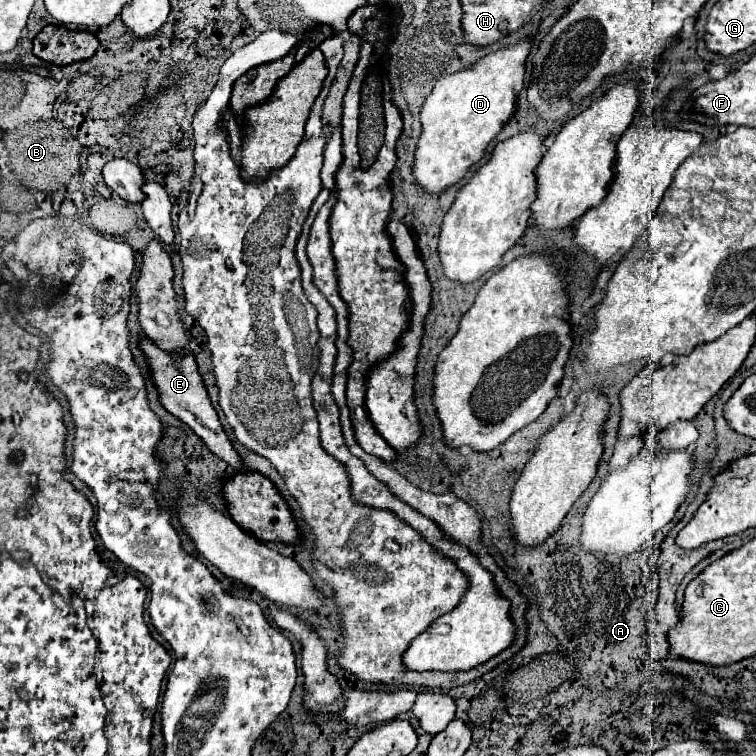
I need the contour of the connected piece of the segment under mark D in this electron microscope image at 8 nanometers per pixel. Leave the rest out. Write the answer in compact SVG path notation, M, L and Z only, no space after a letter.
M530 39L500 49L496 53L490 53L480 61L476 61L470 69L446 75L436 83L436 87L432 89L432 93L428 95L428 99L420 109L422 135L416 143L414 165L412 165L412 175L418 187L422 187L432 195L440 195L448 187L456 185L468 173L468 169L484 157L488 143L502 131L504 123L514 113L516 97L524 85L524 67L526 67L528 53L530 53Z

